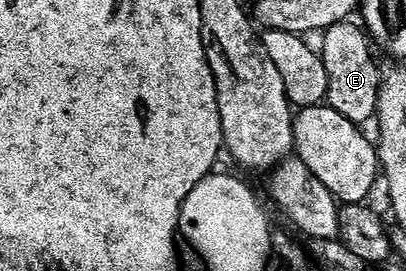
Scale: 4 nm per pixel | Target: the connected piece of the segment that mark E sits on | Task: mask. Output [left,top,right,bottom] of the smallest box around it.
[322,21,382,125]

